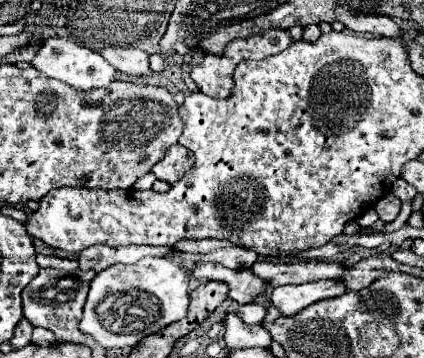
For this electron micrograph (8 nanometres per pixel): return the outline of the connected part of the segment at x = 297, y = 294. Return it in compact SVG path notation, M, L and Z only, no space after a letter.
M318 280L318 282L306 282L298 286L276 286L272 292L272 304L280 308L284 316L292 316L300 312L302 308L326 300L326 298L338 298L344 296L348 288L342 282L332 280Z

